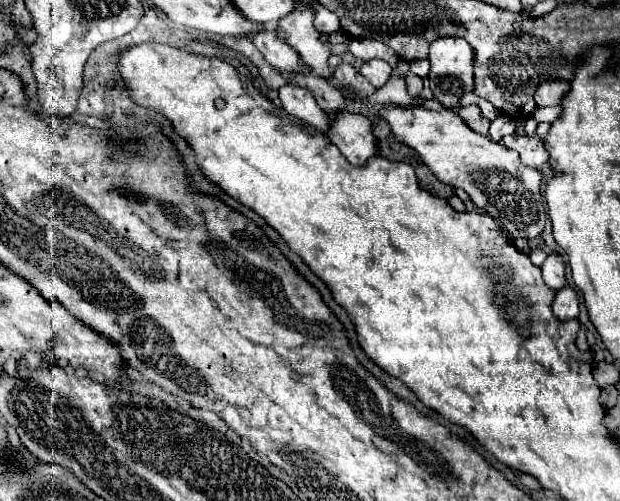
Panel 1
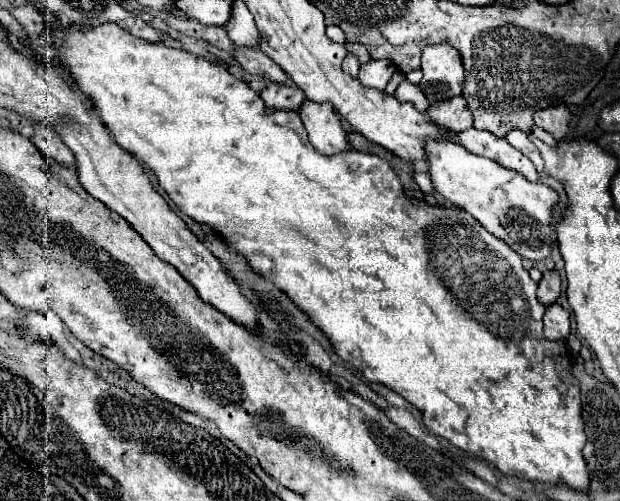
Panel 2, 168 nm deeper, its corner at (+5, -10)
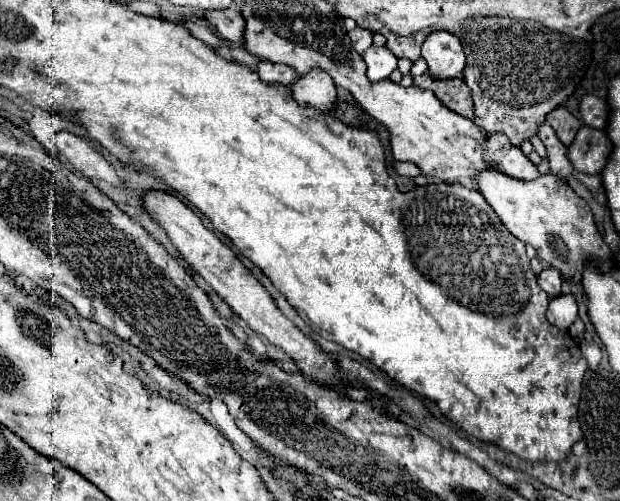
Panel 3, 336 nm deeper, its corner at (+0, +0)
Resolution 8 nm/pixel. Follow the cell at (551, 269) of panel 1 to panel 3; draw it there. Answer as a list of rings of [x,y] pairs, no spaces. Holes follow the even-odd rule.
[[[543,268],[543,272],[537,276],[537,284],[541,286],[541,290],[545,290],[549,294],[549,298],[555,298],[561,294],[561,274],[555,268]]]

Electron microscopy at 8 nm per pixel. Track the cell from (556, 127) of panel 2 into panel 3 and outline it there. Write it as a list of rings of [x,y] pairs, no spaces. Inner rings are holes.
[[[555,108],[551,114],[547,114],[547,122],[551,124],[551,128],[555,130],[557,138],[569,146],[577,134],[577,130],[581,128],[581,122],[567,110],[567,108]]]

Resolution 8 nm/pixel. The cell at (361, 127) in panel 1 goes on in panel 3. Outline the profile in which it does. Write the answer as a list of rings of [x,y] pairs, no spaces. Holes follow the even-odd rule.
[[[311,70],[307,76],[299,76],[295,84],[291,84],[291,90],[293,90],[293,98],[297,98],[297,104],[299,106],[315,106],[323,112],[329,112],[337,100],[337,90],[335,90],[335,84],[331,80],[331,76],[323,70]]]

